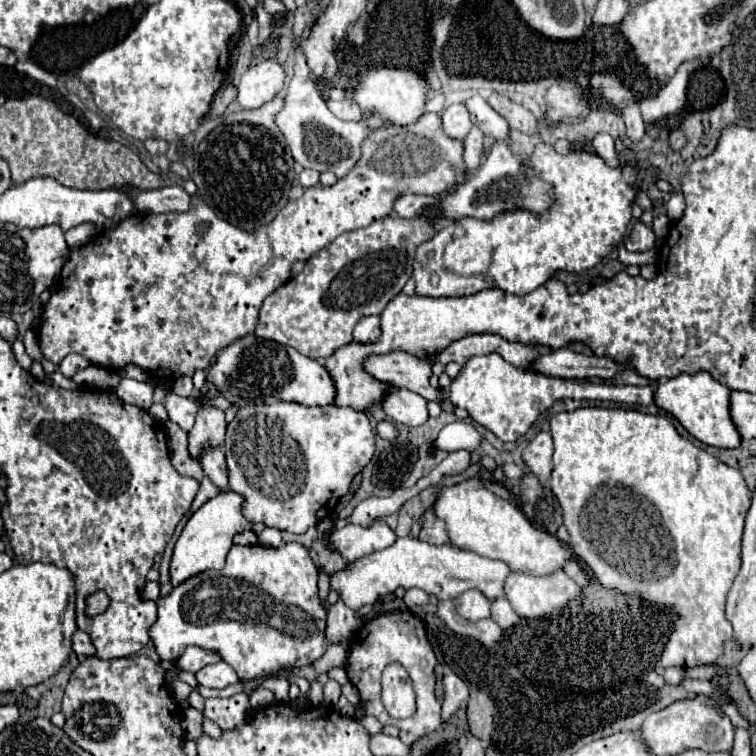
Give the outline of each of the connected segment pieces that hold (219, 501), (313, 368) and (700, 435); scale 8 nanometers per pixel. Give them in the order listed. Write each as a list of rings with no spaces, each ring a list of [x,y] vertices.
[[[220,492],[216,498],[208,500],[202,508],[198,508],[190,516],[190,520],[184,526],[180,538],[176,540],[176,546],[172,552],[172,560],[170,560],[170,582],[172,582],[172,586],[178,586],[184,580],[188,580],[188,578],[192,578],[204,570],[222,570],[222,566],[226,562],[226,554],[232,546],[232,538],[236,532],[254,530],[256,534],[260,534],[266,528],[260,524],[246,522],[240,508],[242,508],[242,496],[238,496],[234,492]]]
[[[246,334],[222,348],[206,368],[206,382],[214,384],[220,396],[236,408],[274,404],[280,400],[298,402],[304,406],[334,404],[334,382],[330,382],[330,374],[326,374],[320,360],[306,358],[290,346],[262,340],[254,334]]]
[[[706,372],[680,374],[670,380],[662,380],[654,392],[654,402],[658,408],[672,414],[696,440],[716,446],[716,448],[736,448],[740,446],[740,434],[730,420],[730,390],[714,380]]]

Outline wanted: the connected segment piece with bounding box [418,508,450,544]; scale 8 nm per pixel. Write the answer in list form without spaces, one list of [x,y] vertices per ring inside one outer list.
[[[428,508],[426,514],[422,516],[422,530],[418,538],[430,544],[450,544],[450,540],[446,538],[446,528],[442,526],[442,520],[434,516],[432,508]]]

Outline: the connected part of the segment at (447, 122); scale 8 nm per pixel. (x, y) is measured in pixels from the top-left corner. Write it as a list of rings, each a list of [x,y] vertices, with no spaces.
[[[454,104],[454,106],[446,108],[444,114],[442,114],[442,128],[450,138],[462,140],[468,134],[468,130],[472,128],[470,114],[468,114],[466,106],[464,104]]]

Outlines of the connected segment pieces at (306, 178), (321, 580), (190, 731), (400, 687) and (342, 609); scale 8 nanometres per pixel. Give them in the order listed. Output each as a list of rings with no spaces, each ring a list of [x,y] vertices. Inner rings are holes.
[[[302,170],[300,172],[300,184],[302,184],[302,188],[316,186],[318,184],[318,178],[320,178],[320,174],[316,170]]]
[[[320,568],[320,576],[318,576],[318,588],[320,588],[320,598],[322,598],[322,604],[324,608],[328,608],[330,604],[326,602],[326,596],[328,596],[328,590],[330,590],[330,578],[326,576],[326,572]]]
[[[188,708],[184,712],[184,732],[188,740],[196,740],[198,736],[202,736],[202,714],[194,708]]]
[[[388,664],[382,672],[382,702],[392,718],[408,716],[408,672],[402,664]]]
[[[338,600],[334,606],[328,610],[328,622],[326,622],[326,638],[332,644],[348,642],[352,634],[364,624],[364,618],[354,616],[356,612],[348,608],[342,600]]]

